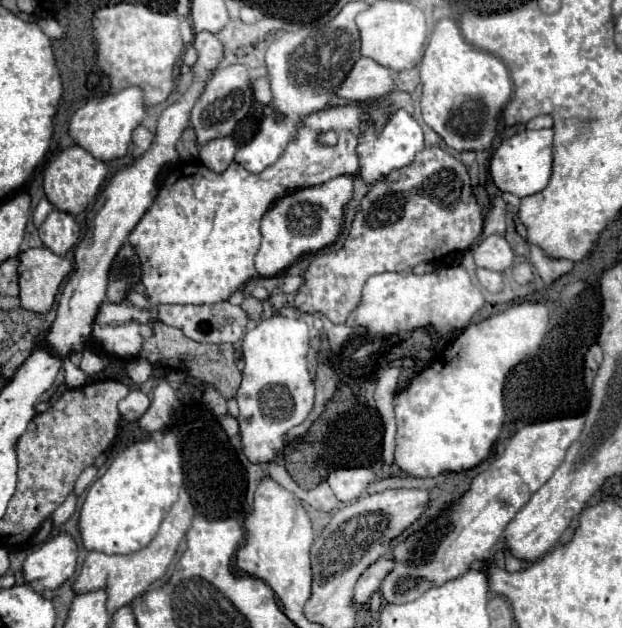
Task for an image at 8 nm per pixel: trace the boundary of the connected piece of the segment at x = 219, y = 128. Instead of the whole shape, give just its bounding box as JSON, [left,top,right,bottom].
[191,65,251,147]

